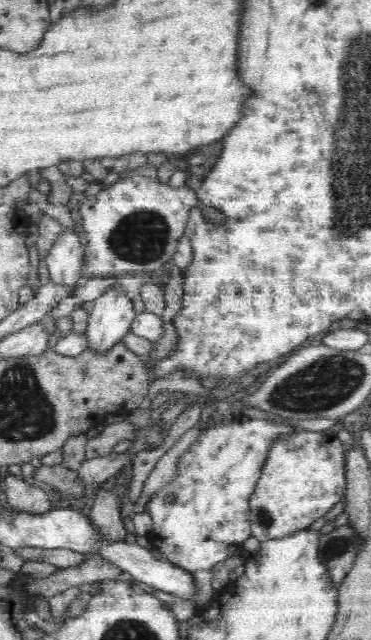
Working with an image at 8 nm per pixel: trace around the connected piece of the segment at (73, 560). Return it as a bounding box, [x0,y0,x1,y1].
[16,548,86,568]

